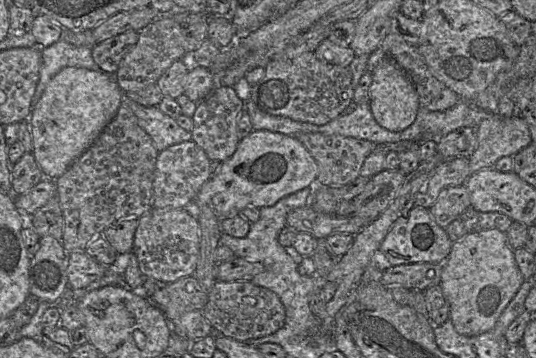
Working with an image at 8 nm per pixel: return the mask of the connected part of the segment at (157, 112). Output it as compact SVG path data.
M126 93L125 96L128 107L136 116L139 125L152 138L159 152L174 144L192 140L192 132L180 127L176 119L163 113L158 106L143 106L131 100Z

